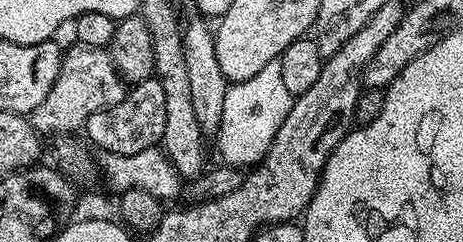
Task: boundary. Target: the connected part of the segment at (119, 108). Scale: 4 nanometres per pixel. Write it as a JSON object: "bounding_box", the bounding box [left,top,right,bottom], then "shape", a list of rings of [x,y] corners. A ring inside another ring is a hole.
{"bounding_box":[84,78,164,154],"shape":[[[157,78],[133,85],[116,106],[96,110],[88,118],[84,135],[95,144],[95,149],[112,154],[140,154],[140,150],[157,148],[164,134],[164,86]]]}

